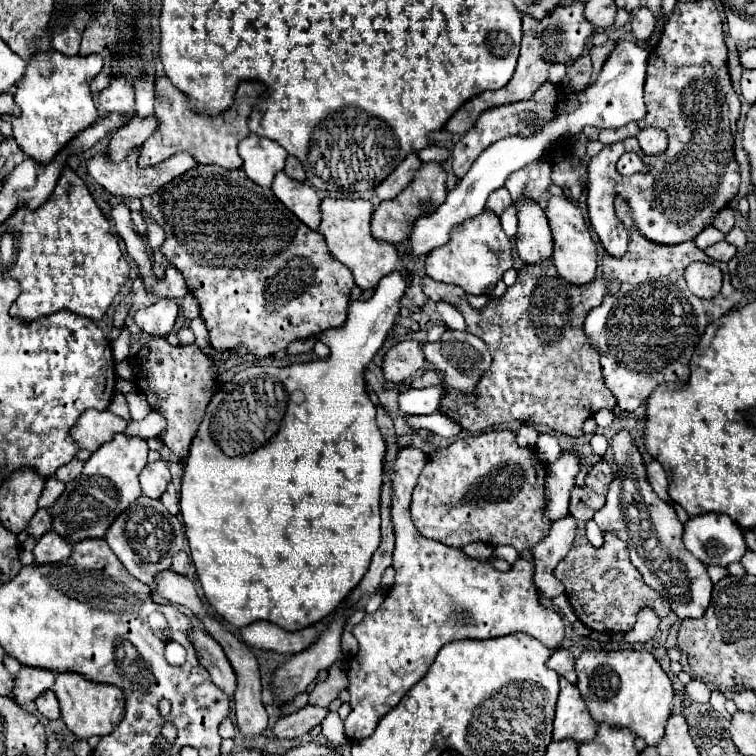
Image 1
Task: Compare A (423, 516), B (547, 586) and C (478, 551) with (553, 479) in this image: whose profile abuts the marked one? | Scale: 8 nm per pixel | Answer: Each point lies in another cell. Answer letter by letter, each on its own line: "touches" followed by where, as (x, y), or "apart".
A: touches (544, 496)
B: touches (560, 517)
C: apart

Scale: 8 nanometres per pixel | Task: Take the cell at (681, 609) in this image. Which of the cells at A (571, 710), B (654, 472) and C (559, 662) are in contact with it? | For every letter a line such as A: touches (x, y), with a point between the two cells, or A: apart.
A: apart
B: touches (652, 488)
C: apart

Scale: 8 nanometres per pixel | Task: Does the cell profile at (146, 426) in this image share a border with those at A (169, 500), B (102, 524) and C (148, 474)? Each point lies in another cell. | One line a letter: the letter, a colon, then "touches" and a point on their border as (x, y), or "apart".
A: apart
B: touches (134, 436)
C: apart

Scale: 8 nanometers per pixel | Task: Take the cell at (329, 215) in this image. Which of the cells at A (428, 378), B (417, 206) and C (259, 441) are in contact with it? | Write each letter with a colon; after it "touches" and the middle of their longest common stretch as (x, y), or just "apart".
A: apart
B: touches (373, 235)
C: touches (387, 275)

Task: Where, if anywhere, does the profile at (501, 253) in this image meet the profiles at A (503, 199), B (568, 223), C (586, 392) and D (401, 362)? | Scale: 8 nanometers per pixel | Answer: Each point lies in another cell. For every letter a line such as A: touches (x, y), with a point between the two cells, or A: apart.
A: touches (492, 212)
B: apart
C: touches (448, 283)
D: apart

